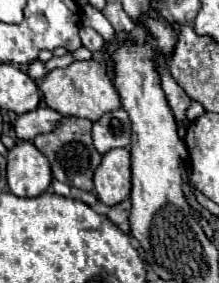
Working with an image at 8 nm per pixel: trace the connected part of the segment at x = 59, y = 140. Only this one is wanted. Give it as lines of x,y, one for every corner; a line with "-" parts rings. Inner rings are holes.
63,117
63,121
57,125
57,129
33,139
35,147
49,159
53,177
57,181
69,183
71,187
77,187
83,191
93,189
93,173
95,173
97,165
101,163
101,155
97,153
97,149
93,147
93,141
91,141
91,125
93,123
89,119

